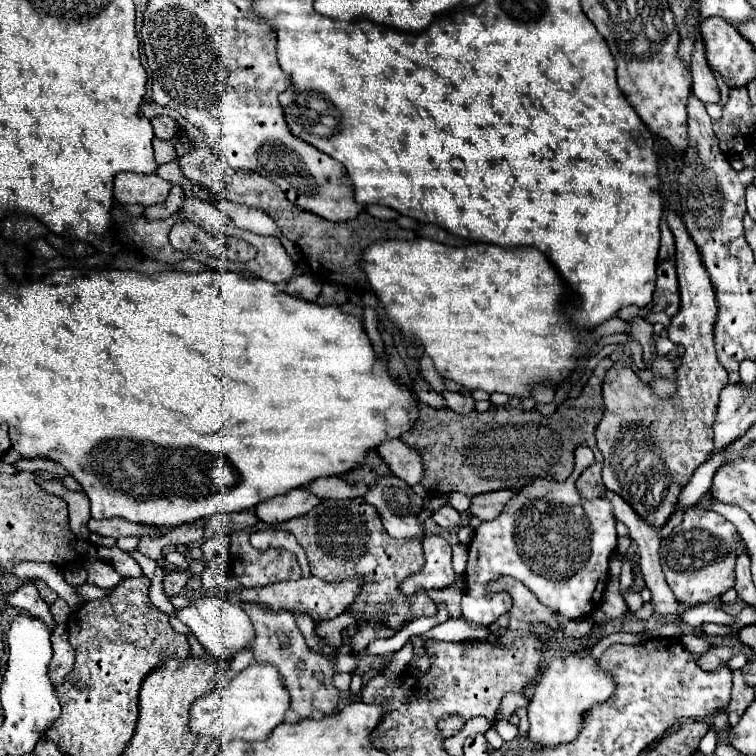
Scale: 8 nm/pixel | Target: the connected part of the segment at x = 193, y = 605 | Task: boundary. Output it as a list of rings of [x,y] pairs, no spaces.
[[[205,596],[205,598],[193,598],[189,604],[175,612],[177,618],[197,636],[197,640],[203,644],[207,654],[225,666],[225,660],[233,658],[241,648],[251,646],[253,640],[253,626],[249,624],[249,616],[241,608],[241,602],[237,598],[219,598],[219,596]]]

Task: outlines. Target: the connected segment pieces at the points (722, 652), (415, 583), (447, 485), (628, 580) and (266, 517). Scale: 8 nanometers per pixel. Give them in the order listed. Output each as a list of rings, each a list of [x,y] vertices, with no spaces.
[[[711,646],[707,652],[703,652],[697,658],[697,666],[701,670],[713,670],[713,668],[725,664],[731,656],[733,656],[731,648],[727,648],[727,646]]]
[[[429,534],[423,538],[425,566],[413,572],[401,582],[401,592],[413,596],[417,590],[441,590],[457,582],[457,574],[451,566],[451,546],[445,538]]]
[[[603,358],[593,370],[585,392],[573,400],[565,400],[553,416],[505,406],[487,412],[473,410],[469,414],[457,414],[449,408],[437,410],[419,402],[419,416],[413,428],[401,434],[401,440],[421,450],[425,458],[423,488],[431,494],[449,494],[457,490],[467,496],[477,496],[505,488],[521,490],[535,478],[565,480],[573,470],[573,450],[579,444],[587,444],[595,452],[595,464],[603,464],[603,456],[595,446],[595,428],[603,418],[605,404],[601,384],[611,364],[611,358]]]
[[[621,556],[621,562],[623,562],[623,570],[621,570],[621,578],[619,578],[619,592],[623,594],[631,584],[633,584],[633,570],[631,570],[631,564],[629,560],[625,560],[625,556]]]
[[[293,488],[283,496],[273,496],[273,498],[259,502],[253,508],[253,512],[257,514],[259,520],[267,524],[279,524],[283,520],[307,514],[317,504],[319,504],[317,496],[307,492],[305,488]]]

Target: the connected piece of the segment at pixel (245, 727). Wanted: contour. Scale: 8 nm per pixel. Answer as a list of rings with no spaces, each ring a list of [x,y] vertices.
[[[251,664],[245,670],[241,670],[225,688],[223,686],[215,686],[211,692],[207,692],[205,696],[197,698],[191,706],[191,728],[197,734],[207,734],[207,736],[215,736],[221,742],[233,740],[233,738],[243,738],[243,740],[263,740],[275,726],[279,726],[283,722],[283,714],[287,712],[291,702],[289,690],[283,684],[283,678],[279,676],[277,668],[273,664]]]

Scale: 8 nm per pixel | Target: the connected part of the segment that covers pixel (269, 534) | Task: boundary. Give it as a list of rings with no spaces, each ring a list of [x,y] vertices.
[[[269,528],[269,530],[259,530],[259,532],[253,532],[251,534],[251,544],[257,548],[257,550],[267,550],[267,548],[283,548],[283,550],[289,550],[293,552],[297,558],[299,558],[299,566],[303,570],[303,578],[309,578],[311,572],[309,572],[309,564],[307,564],[307,558],[305,558],[305,552],[303,548],[297,544],[295,536],[287,530],[279,530],[279,528]]]

